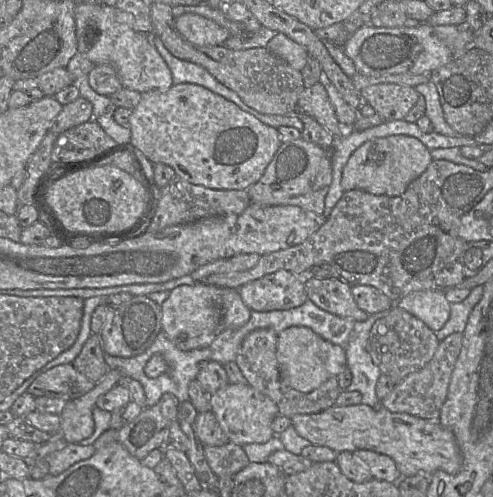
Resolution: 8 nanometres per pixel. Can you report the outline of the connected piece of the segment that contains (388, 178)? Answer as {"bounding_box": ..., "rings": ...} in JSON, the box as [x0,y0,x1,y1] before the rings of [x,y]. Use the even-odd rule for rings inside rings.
{"bounding_box":[341,135,431,196],"rings":[[[392,135],[375,138],[352,153],[342,171],[341,187],[343,191],[363,190],[373,195],[399,196],[427,169],[431,161],[430,150],[414,137]]]}

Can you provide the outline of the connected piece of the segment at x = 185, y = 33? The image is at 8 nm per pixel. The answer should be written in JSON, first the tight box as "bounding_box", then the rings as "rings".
{"bounding_box":[175,13,229,46],"rings":[[[184,13],[177,17],[175,28],[187,41],[197,46],[219,46],[229,38],[225,28],[194,13]]]}

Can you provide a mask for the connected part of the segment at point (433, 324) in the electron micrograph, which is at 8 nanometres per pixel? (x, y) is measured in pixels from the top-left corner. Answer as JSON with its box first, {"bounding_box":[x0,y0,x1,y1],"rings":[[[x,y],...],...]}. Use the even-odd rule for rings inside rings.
{"bounding_box":[395,287,450,333],"rings":[[[438,287],[412,292],[400,298],[395,306],[420,319],[435,333],[450,317],[450,303],[444,290]]]}

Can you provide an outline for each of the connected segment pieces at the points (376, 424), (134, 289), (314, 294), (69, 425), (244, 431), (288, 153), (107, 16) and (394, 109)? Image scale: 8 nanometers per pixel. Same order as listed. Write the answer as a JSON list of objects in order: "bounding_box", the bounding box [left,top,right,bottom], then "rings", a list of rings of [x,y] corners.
[{"bounding_box":[290,405,462,477],"rings":[[[333,405],[316,414],[294,415],[290,420],[299,436],[313,445],[328,447],[337,453],[365,449],[389,456],[395,461],[402,477],[420,472],[431,475],[439,470],[457,474],[462,466],[462,454],[451,430],[438,421],[391,412],[380,405]]]},{"bounding_box":[96,275,196,306],"rings":[[[185,275],[163,283],[132,284],[101,288],[101,291],[96,291],[96,297],[117,293],[128,293],[133,296],[145,295],[157,305],[161,306],[162,303],[169,297],[170,290],[180,285],[193,285],[195,283],[196,282],[193,281],[190,275]]]},{"bounding_box":[304,275,369,322],"rings":[[[307,275],[304,277],[304,286],[308,300],[324,311],[360,322],[369,316],[357,306],[352,286],[343,279],[319,279]]]},{"bounding_box":[60,369,122,443],"rings":[[[109,369],[89,392],[68,401],[60,414],[61,433],[67,443],[78,443],[93,433],[92,410],[96,406],[96,401],[118,385],[122,375],[118,370]]]},{"bounding_box":[209,384,279,444],"rings":[[[232,384],[209,395],[210,410],[215,415],[229,442],[245,444],[266,443],[274,435],[273,420],[279,414],[276,404],[249,384]]]},{"bounding_box":[247,137,332,216],"rings":[[[302,137],[282,142],[261,178],[247,190],[250,202],[265,206],[294,205],[321,216],[325,196],[332,182],[332,162],[329,151],[305,141]]]},{"bounding_box":[75,1,173,94],"rings":[[[80,1],[75,8],[75,24],[78,52],[82,53],[93,64],[112,66],[124,88],[142,94],[153,90],[167,90],[173,86],[172,73],[152,43],[152,36],[156,35],[148,35],[136,30],[132,14],[106,4],[95,5]]]},{"bounding_box":[360,83,419,121],"rings":[[[394,83],[371,85],[360,94],[384,121],[404,120],[419,98],[414,87]]]}]

